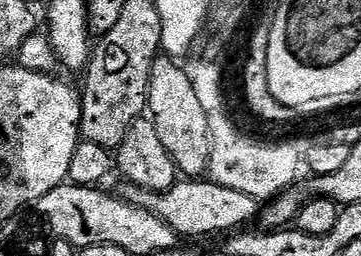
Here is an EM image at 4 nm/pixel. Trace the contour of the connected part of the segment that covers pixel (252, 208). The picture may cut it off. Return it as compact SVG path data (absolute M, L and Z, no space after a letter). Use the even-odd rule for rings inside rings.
M197 177L192 181L178 181L171 189L163 192L144 191L142 187L126 186L123 198L134 203L136 207L142 207L153 211L166 223L178 236L185 235L217 235L220 231L233 233L244 228L252 218L259 213L259 201L247 193L239 193L235 189L227 189L223 185L204 178Z

